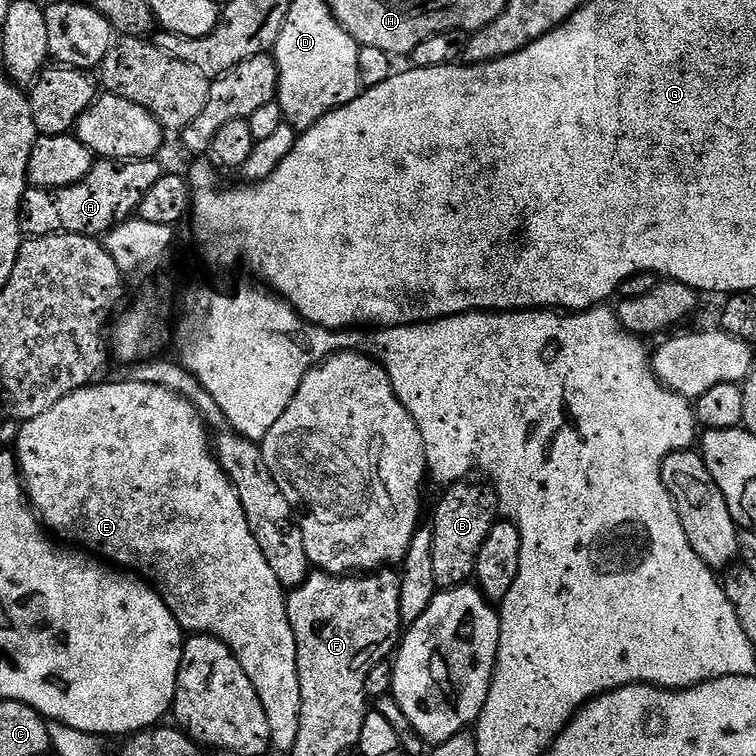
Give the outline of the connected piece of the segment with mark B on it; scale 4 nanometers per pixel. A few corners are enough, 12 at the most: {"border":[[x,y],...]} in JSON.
{"border":[[487,483],[447,485],[430,521],[440,590],[473,579],[501,515]]}

